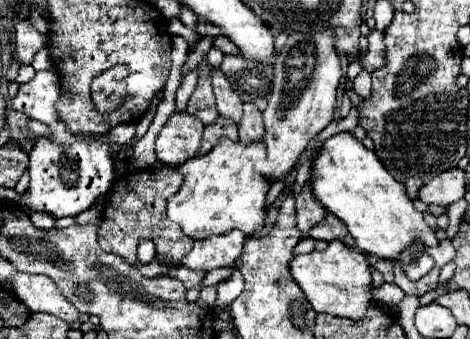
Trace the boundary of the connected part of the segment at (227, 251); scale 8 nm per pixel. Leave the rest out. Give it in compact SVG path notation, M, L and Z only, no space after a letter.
M232 231L220 237L194 241L192 251L182 259L182 265L194 271L212 271L220 267L232 267L234 259L242 253L246 233Z

